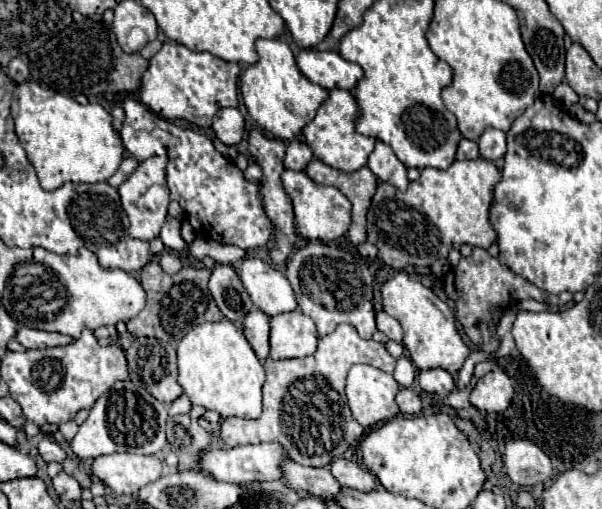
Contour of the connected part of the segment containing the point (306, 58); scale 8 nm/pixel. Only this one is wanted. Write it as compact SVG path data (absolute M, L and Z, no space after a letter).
M301 51L297 57L299 71L323 89L347 89L351 91L361 79L363 71L359 65L345 61L337 51Z

